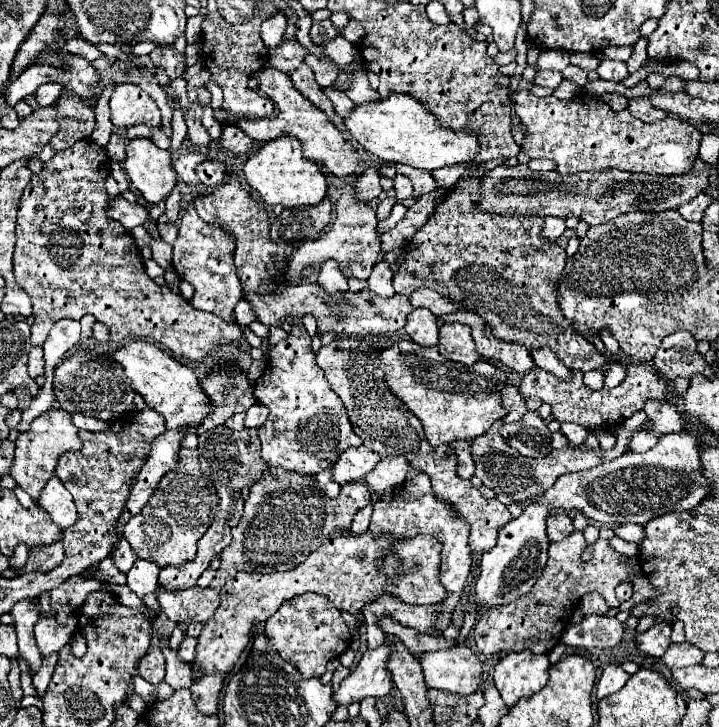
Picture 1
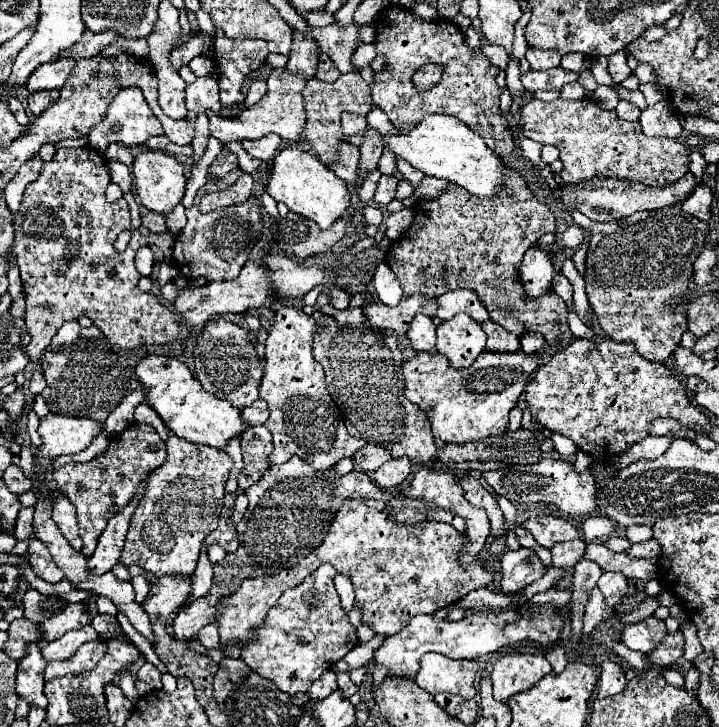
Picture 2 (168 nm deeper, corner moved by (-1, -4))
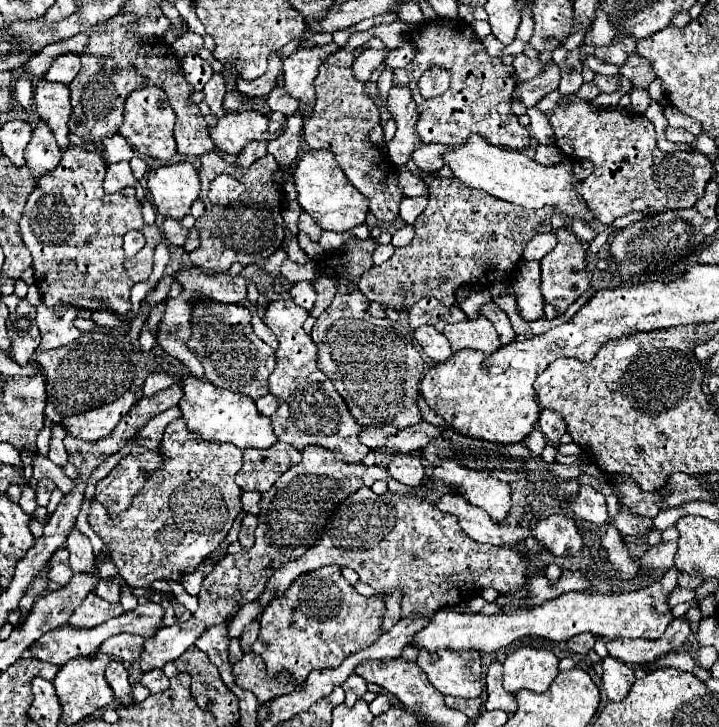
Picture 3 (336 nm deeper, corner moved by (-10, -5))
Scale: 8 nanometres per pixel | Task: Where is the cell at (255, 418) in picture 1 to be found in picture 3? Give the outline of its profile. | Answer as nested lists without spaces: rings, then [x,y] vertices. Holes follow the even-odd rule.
[[[268,392],[260,400],[256,400],[256,406],[258,406],[258,412],[262,412],[264,416],[272,416],[276,412],[276,408],[278,408],[278,398]]]

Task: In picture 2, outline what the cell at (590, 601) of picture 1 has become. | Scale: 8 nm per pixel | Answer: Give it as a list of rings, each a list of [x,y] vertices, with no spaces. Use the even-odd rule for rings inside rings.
[[[603,573],[597,587],[605,597],[605,605],[615,609],[627,595],[627,577],[623,573]]]

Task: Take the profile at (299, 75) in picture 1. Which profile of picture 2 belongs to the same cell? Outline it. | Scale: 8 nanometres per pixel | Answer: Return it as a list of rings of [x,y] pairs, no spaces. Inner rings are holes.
[[[297,31],[293,37],[293,53],[289,55],[289,63],[285,69],[295,75],[299,75],[299,73],[305,75],[303,77],[305,81],[315,77],[317,55],[313,55],[313,43],[309,43],[309,39],[301,39]]]

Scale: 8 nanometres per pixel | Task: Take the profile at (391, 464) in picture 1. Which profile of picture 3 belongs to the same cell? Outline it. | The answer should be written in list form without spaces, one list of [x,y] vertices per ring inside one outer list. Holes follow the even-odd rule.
[[[402,454],[402,456],[396,456],[388,462],[388,472],[390,476],[400,482],[400,484],[406,484],[410,488],[416,488],[424,482],[424,466],[420,462],[418,456],[414,454]]]

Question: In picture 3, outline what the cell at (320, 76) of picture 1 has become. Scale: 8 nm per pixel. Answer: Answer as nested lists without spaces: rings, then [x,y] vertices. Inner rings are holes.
[[[338,50],[338,52],[334,52],[334,54],[330,54],[330,56],[326,56],[326,64],[334,64],[334,66],[346,66],[346,68],[350,68],[352,64],[354,64],[354,60],[356,60],[356,56],[352,54],[352,52],[348,52],[348,50]]]

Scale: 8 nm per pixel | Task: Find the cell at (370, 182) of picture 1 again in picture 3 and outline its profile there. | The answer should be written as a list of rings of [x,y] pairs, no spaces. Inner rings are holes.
[[[404,166],[398,170],[398,180],[400,180],[400,188],[402,188],[402,192],[406,196],[410,196],[410,198],[414,198],[414,196],[430,196],[430,190],[428,190],[426,182],[420,176],[414,176]]]

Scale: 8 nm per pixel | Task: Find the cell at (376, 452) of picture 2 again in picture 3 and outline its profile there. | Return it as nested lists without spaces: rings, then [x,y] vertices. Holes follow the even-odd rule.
[[[418,422],[410,428],[404,428],[396,436],[392,436],[386,442],[386,450],[388,450],[386,454],[394,456],[394,454],[408,454],[408,452],[422,450],[428,442],[436,440],[440,434],[442,434],[440,426],[434,426],[428,422]]]

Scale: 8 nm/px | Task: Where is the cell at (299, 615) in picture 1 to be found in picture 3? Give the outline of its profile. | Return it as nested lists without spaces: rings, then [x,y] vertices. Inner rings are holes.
[[[322,566],[298,576],[290,588],[274,598],[260,616],[260,634],[252,652],[266,660],[270,676],[286,670],[302,682],[312,670],[338,668],[344,658],[368,648],[382,636],[384,600],[380,596],[360,596],[344,580],[338,566]]]

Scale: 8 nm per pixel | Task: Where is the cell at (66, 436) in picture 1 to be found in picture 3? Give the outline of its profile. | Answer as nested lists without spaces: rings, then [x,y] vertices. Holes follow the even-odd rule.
[[[124,392],[110,404],[104,404],[100,408],[92,408],[88,412],[66,418],[64,428],[70,436],[78,440],[86,440],[86,442],[102,440],[116,428],[120,418],[134,406],[134,402],[136,402],[136,394]]]

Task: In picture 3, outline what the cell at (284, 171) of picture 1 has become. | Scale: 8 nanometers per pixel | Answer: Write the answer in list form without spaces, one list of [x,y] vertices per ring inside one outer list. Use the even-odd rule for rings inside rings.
[[[308,152],[298,160],[294,170],[294,182],[298,188],[298,202],[322,230],[348,232],[358,224],[364,224],[368,214],[368,198],[364,198],[340,170],[332,152]]]

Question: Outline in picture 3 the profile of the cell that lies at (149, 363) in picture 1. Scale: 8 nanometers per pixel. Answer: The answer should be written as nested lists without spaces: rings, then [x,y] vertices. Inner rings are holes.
[[[184,376],[184,396],[180,400],[182,416],[192,432],[198,432],[200,436],[206,436],[206,440],[218,440],[218,442],[230,442],[238,446],[240,450],[246,448],[270,448],[278,442],[272,422],[268,416],[262,416],[256,410],[254,400],[244,394],[236,394],[224,388],[216,388],[208,380],[198,380],[194,376]]]

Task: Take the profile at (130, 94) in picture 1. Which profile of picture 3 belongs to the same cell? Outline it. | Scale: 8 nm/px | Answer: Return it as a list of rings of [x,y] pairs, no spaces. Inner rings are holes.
[[[144,88],[138,92],[132,92],[126,100],[126,110],[124,110],[124,122],[120,126],[120,136],[126,138],[126,142],[148,156],[166,160],[172,154],[176,154],[176,140],[172,134],[174,128],[174,110],[170,108],[170,102],[166,98],[166,92],[162,88]]]

